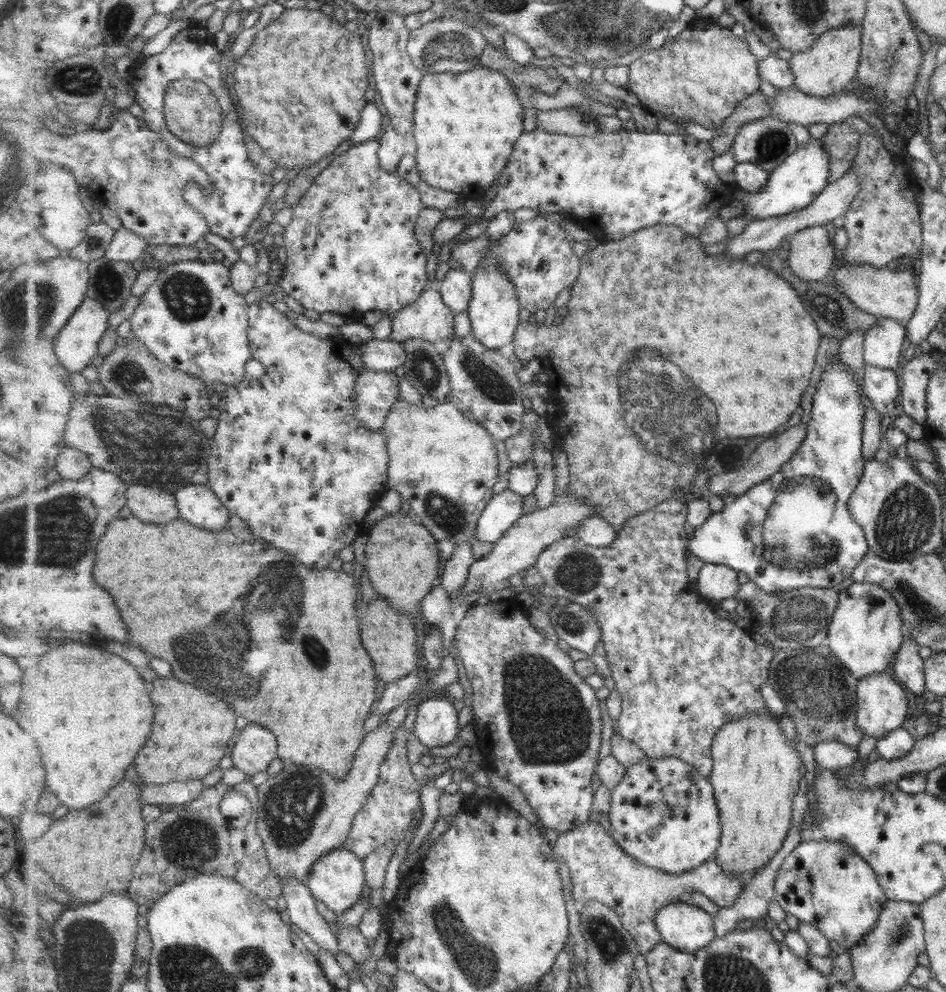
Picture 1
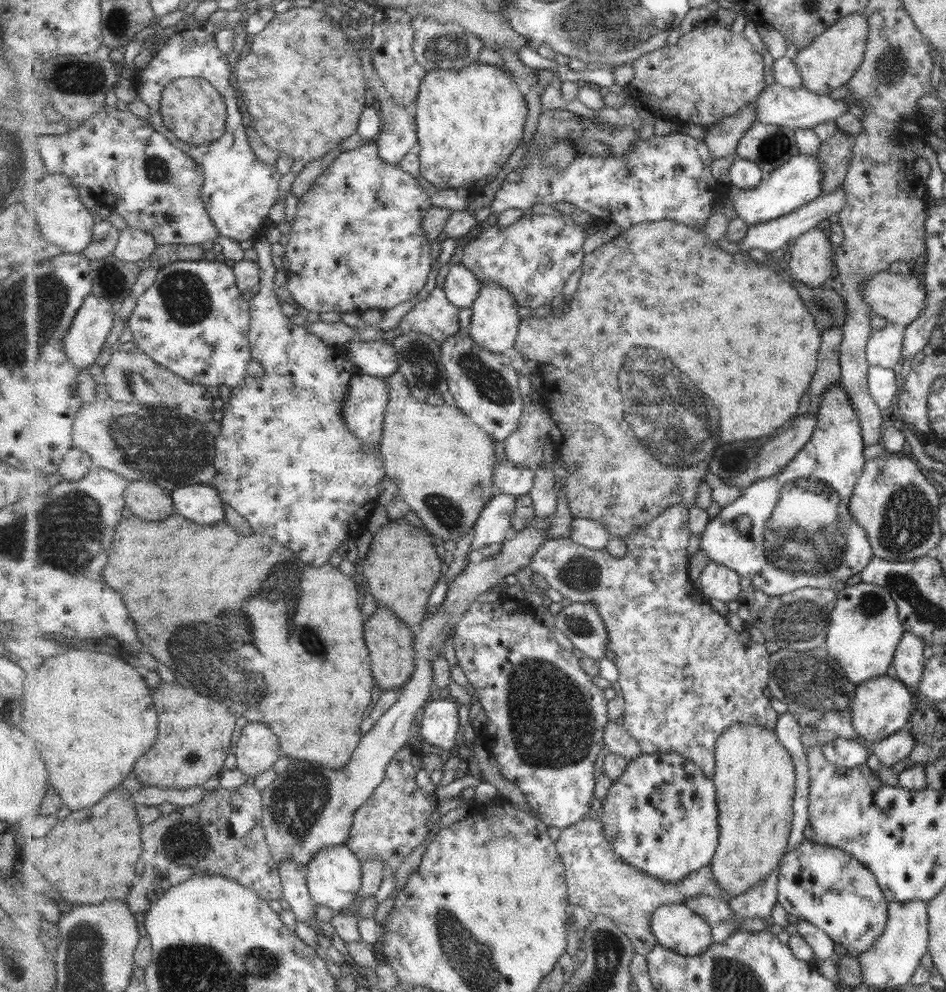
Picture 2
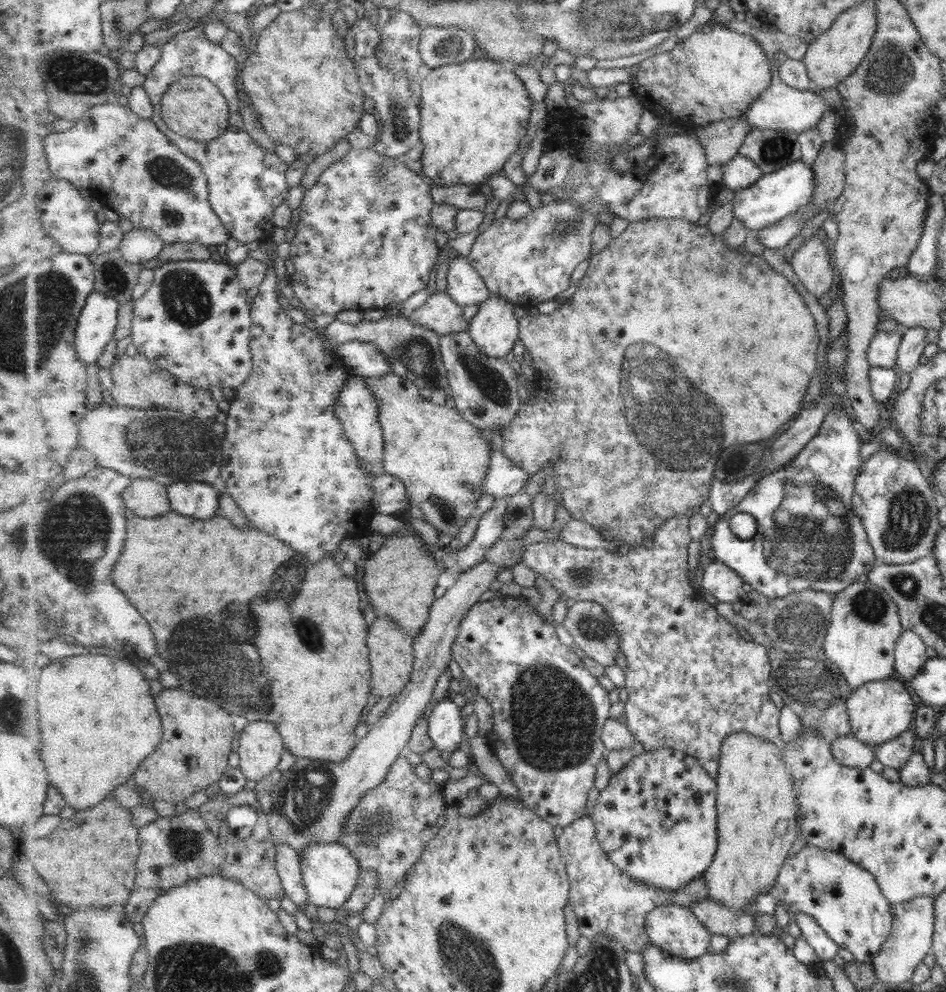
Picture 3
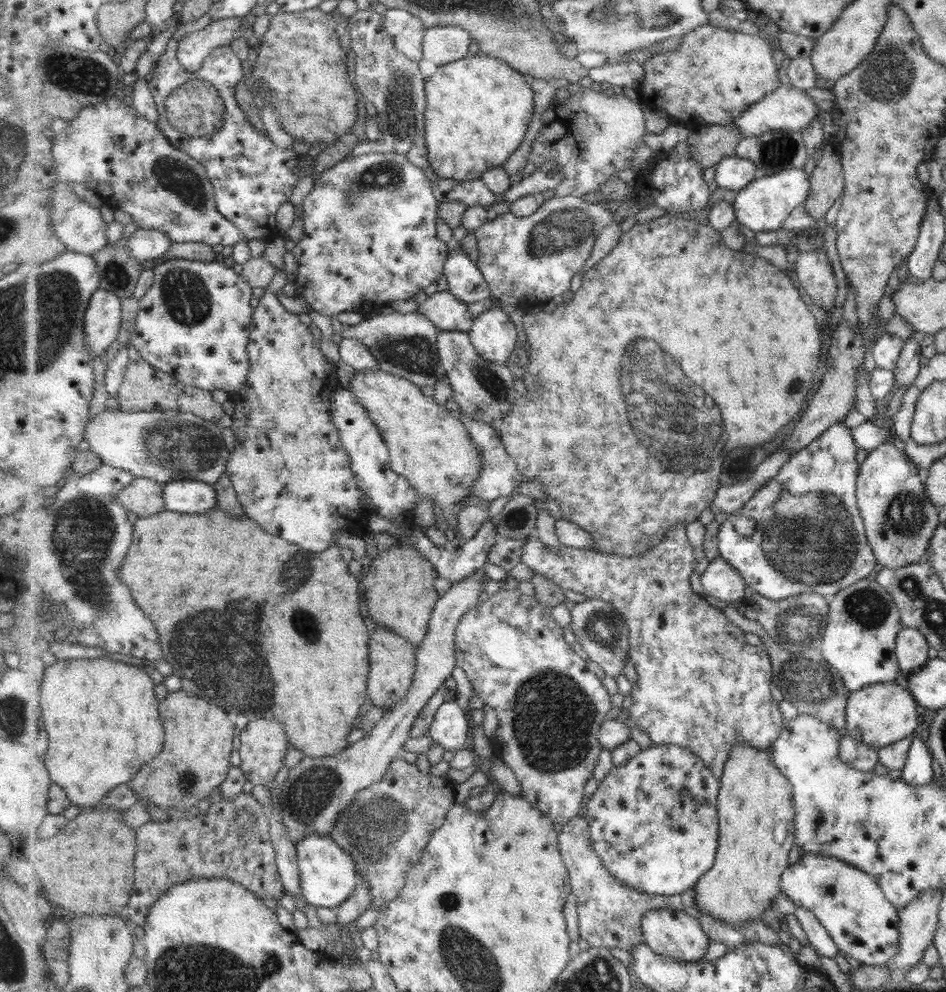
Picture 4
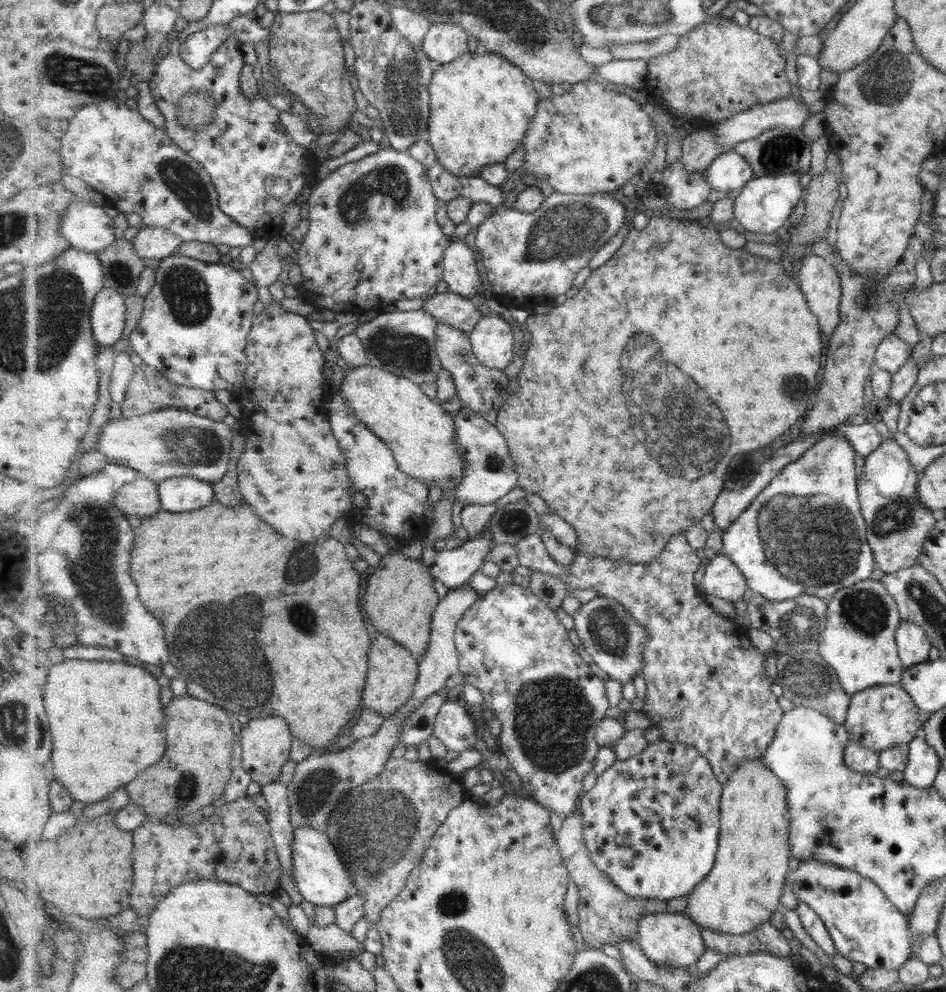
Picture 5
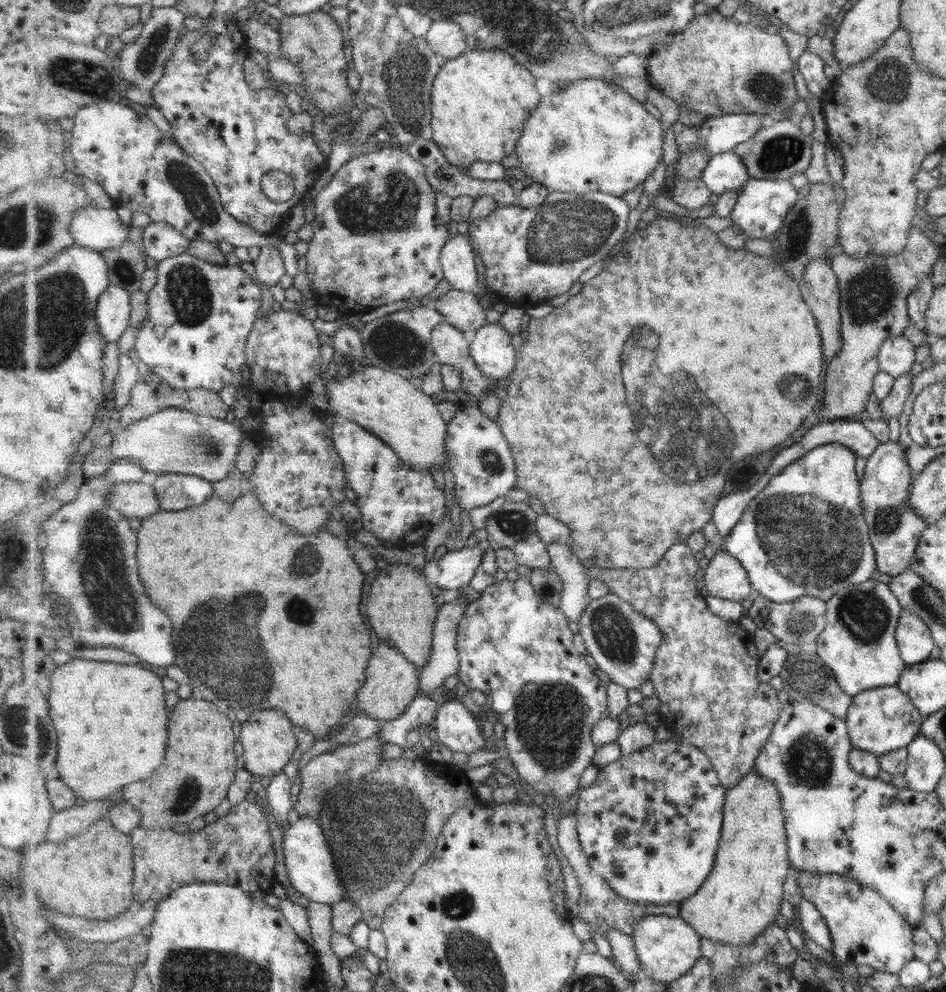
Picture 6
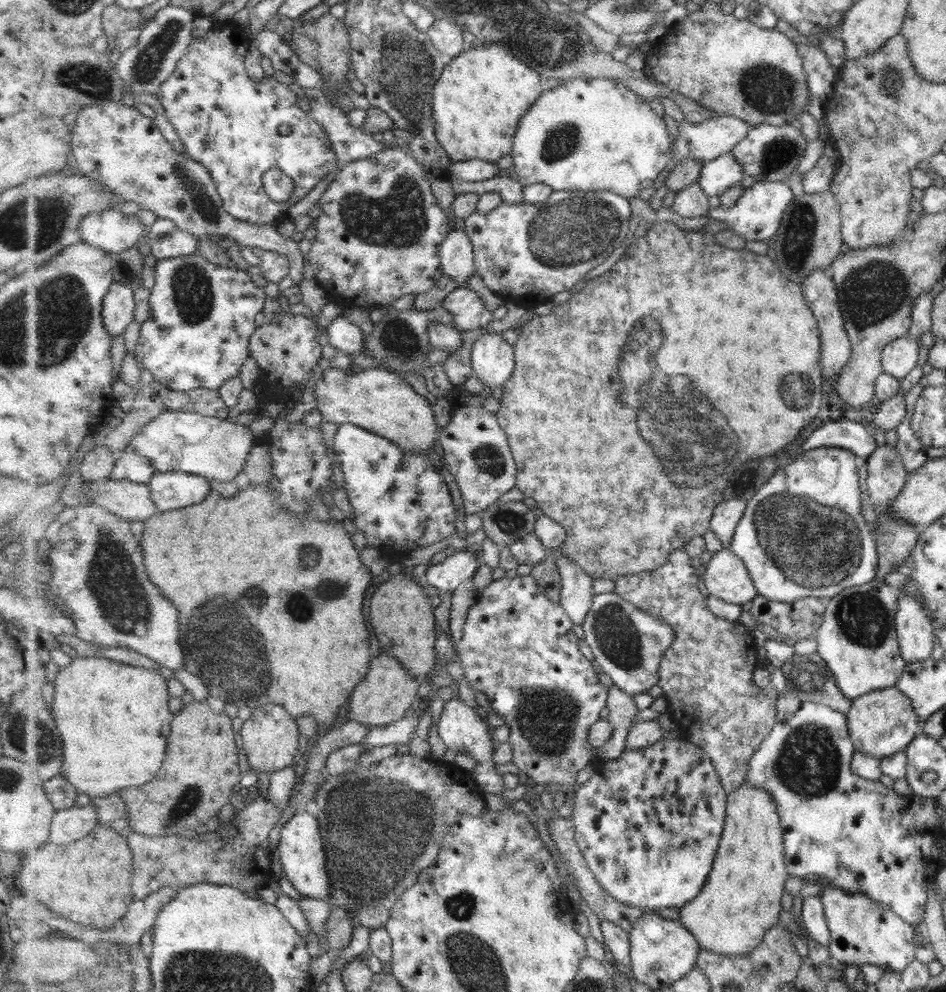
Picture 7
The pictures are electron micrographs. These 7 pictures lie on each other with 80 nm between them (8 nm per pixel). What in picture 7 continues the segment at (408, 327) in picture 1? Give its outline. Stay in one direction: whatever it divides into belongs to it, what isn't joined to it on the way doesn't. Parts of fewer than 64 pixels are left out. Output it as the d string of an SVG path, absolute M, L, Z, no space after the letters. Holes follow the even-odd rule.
M459 286L459 288L449 294L442 304L437 305L443 306L451 312L452 316L454 316L454 325L459 330L477 330L477 328L483 328L495 320L493 311L485 308L485 304L483 304L483 300L479 297L479 293L469 290L465 286Z

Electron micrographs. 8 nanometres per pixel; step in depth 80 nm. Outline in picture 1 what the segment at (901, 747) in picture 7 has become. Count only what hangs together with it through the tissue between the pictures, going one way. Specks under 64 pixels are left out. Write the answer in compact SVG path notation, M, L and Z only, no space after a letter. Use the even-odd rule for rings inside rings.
M890 672L873 673L860 677L856 683L856 725L867 737L885 736L890 730L907 725L907 699L900 683Z

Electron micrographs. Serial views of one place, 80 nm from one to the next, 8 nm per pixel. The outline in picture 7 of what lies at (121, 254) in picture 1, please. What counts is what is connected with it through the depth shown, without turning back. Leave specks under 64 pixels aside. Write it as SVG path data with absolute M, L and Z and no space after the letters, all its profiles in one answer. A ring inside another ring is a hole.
M158 218L148 232L146 244L157 260L163 260L197 253L200 239L181 230L174 220Z

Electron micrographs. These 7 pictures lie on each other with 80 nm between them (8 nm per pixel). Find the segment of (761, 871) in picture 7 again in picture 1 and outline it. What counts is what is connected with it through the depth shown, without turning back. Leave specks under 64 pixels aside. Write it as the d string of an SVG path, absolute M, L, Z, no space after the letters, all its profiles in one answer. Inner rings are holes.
M747 713L744 717L723 725L712 744L714 767L709 779L720 807L722 836L715 857L716 862L729 876L737 876L745 882L756 870L765 868L792 830L796 796L800 792L802 760L799 753L780 725L780 717L772 713Z

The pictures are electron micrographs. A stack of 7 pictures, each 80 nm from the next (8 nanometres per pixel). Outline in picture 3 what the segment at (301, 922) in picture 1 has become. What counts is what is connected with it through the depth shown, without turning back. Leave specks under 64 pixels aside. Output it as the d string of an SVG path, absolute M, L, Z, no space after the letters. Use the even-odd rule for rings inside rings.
M277 844L275 846L277 849L277 870L281 881L284 884L286 897L297 906L297 910L301 910L300 908L303 908L303 904L310 902L302 874L302 856L289 845Z

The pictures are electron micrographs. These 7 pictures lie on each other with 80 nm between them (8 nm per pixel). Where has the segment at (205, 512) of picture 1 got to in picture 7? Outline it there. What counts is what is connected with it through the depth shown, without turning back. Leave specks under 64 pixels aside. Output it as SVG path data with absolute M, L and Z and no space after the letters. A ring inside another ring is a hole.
M178 471L157 472L148 486L163 512L201 504L213 492L207 478Z

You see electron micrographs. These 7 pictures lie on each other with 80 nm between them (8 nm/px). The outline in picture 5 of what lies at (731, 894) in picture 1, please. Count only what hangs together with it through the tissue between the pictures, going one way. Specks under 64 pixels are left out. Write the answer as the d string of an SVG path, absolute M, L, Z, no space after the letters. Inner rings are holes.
M579 811L564 818L556 840L561 848L562 858L569 869L570 879L577 886L580 894L578 901L579 927L583 939L591 948L601 949L603 944L617 946L618 940L622 940L622 938L639 940L640 920L645 915L660 912L683 913L688 908L688 896L664 901L663 899L629 896L615 886L605 871L599 870L597 865L592 862L592 856L585 844L584 823Z

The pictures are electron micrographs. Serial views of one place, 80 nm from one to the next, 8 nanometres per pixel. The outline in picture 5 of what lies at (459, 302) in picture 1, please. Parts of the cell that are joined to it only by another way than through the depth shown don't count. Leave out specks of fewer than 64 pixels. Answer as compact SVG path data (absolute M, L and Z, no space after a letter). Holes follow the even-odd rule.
M382 145L376 153L364 156L358 161L352 161L341 165L332 173L329 173L324 179L317 181L317 185L312 189L310 197L307 199L308 205L308 231L304 236L298 248L298 264L301 267L304 276L303 290L307 296L313 298L315 307L322 310L330 310L334 313L351 312L359 316L365 311L384 307L392 304L395 300L405 300L406 298L419 298L423 296L429 288L437 286L441 281L445 281L450 288L450 292L464 295L465 298L475 300L476 296L485 294L485 284L481 280L481 274L475 264L475 254L473 249L469 248L465 241L445 236L441 226L437 224L437 208L440 201L437 198L432 182L426 173L426 168L412 157L408 151L395 150L388 145Z

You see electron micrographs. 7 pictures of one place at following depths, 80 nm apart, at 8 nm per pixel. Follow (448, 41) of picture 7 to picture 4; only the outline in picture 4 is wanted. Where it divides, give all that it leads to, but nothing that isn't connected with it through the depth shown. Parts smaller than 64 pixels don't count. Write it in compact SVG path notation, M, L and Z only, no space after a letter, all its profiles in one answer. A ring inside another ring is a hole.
M437 26L426 30L423 54L438 67L469 55L471 33L459 26Z

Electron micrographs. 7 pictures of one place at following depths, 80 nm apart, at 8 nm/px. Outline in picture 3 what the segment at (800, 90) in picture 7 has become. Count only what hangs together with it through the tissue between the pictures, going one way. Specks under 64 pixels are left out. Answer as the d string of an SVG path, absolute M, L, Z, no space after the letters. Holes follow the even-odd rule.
M714 18L669 52L643 59L632 80L633 94L651 113L664 120L684 120L697 126L743 117L773 82L771 64L758 40L734 32Z

